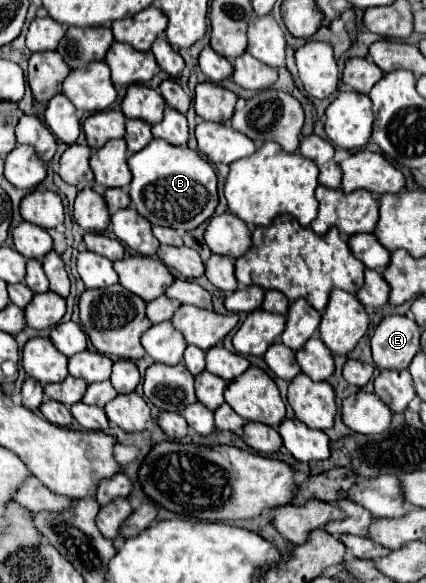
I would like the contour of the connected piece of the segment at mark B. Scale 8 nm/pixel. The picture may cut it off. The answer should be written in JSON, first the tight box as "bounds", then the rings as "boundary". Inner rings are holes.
{"bounds":[128,139,218,233],"boundary":[[[154,139],[142,151],[128,157],[128,167],[134,175],[130,199],[136,211],[152,225],[170,227],[180,233],[192,231],[210,219],[218,207],[216,173],[212,165],[186,145],[174,147],[164,139]]]}

